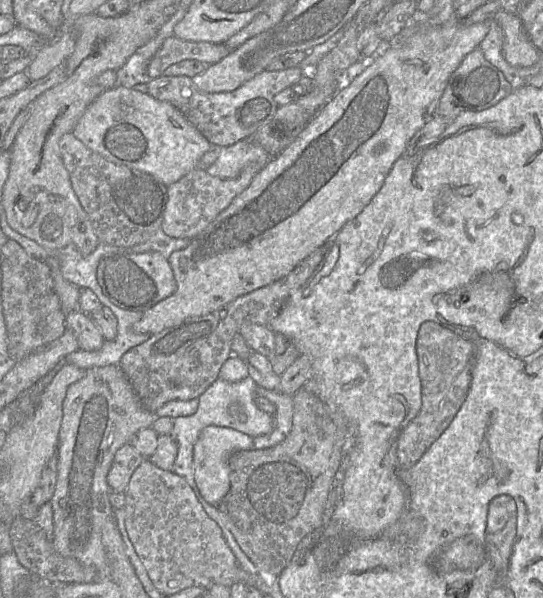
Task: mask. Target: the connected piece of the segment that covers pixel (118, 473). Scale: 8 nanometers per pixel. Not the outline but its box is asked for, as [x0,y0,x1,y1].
[107,444,144,494]

